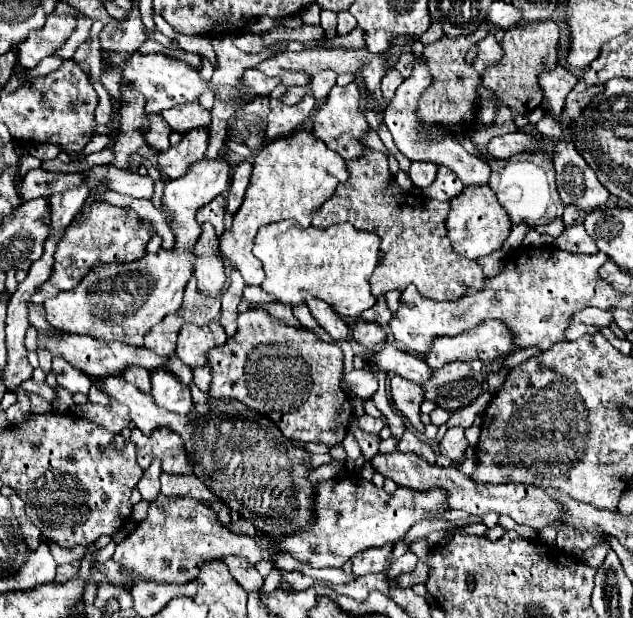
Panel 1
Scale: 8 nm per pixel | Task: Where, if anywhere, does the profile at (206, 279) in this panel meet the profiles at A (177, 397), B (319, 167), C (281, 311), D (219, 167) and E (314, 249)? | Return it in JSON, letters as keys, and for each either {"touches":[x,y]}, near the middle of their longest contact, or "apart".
{"A":"apart","B":{"touches":[220,257]},"C":"apart","D":{"touches":[194,250]},"E":"apart"}

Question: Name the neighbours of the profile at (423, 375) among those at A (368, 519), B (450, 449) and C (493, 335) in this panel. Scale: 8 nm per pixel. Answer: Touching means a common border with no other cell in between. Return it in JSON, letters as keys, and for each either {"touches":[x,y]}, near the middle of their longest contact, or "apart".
{"A":"apart","B":"apart","C":{"touches":[426,363]}}

